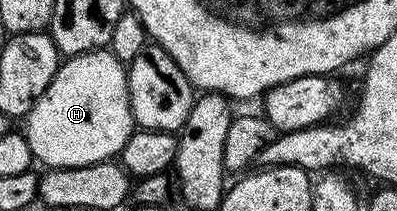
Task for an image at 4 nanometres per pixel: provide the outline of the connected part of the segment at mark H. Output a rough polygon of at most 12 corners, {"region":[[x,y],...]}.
{"region":[[62,60],[24,125],[66,169],[116,158],[135,132],[126,62]]}

